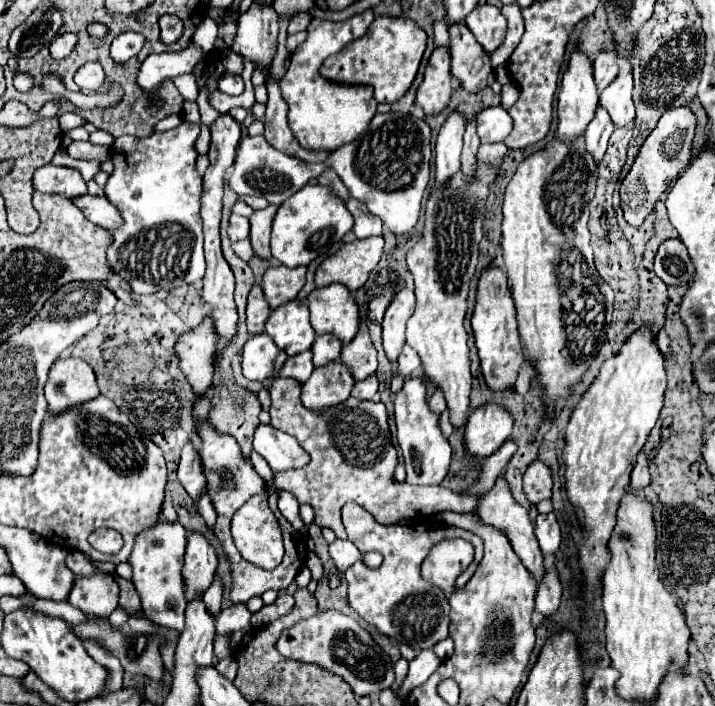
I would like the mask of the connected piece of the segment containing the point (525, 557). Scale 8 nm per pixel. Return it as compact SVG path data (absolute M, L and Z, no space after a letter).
M499 475L497 481L495 481L495 485L493 485L493 489L487 491L487 493L479 499L479 505L473 509L473 513L481 519L481 523L503 531L503 533L507 535L507 539L509 539L513 551L515 551L515 553L521 557L521 561L525 563L525 567L533 573L535 579L541 579L541 575L545 573L545 567L543 567L543 553L541 553L541 549L539 549L539 545L537 545L537 539L535 539L535 535L533 535L533 523L529 521L527 509L523 509L523 507L513 499L511 489L509 489L509 485L507 485L507 481L505 481L503 475Z

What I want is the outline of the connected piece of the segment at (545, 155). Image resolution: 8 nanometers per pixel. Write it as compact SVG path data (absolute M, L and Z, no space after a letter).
M577 137L571 143L563 143L563 141L551 141L545 149L539 149L537 153L529 155L527 159L523 159L513 175L513 179L507 185L505 191L505 201L503 201L503 239L501 239L501 247L503 247L503 259L505 259L505 267L507 267L507 275L511 279L511 293L513 293L513 301L517 307L517 323L519 323L519 335L521 335L521 343L525 349L525 361L529 365L533 365L539 373L539 383L543 385L543 395L545 401L549 403L549 411L555 411L555 401L559 397L571 395L573 387L583 373L587 371L587 367L591 365L591 361L595 359L597 351L601 349L609 323L611 323L611 313L613 313L613 289L599 277L595 265L593 265L593 251L591 251L591 243L589 243L589 229L587 229L587 219L589 219L589 203L595 197L595 185L597 185L597 163L593 159L593 155L585 149L585 137Z

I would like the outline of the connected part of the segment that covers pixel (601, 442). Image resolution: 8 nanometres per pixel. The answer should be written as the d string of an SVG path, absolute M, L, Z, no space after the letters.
M641 325L619 349L617 355L609 357L601 369L599 375L595 377L595 381L591 383L591 387L585 391L585 395L581 397L581 401L577 403L569 427L567 427L567 445L563 451L563 459L567 465L565 471L565 479L567 479L567 495L569 501L575 507L583 507L583 535L585 541L579 549L581 555L581 567L585 573L585 581L589 585L589 589L585 591L585 597L589 601L593 601L593 585L601 581L601 567L605 567L605 563L609 563L609 551L605 551L605 543L613 531L613 523L615 523L615 513L621 501L621 495L625 493L625 487L629 483L629 475L631 475L631 467L635 463L637 451L643 449L649 431L655 427L659 411L663 407L663 393L667 387L667 373L665 373L665 365L663 365L663 353L659 351L657 343L655 343L655 333L653 329Z

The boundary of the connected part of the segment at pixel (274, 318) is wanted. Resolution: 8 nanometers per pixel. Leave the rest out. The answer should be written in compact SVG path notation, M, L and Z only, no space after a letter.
M299 299L273 309L267 319L265 331L289 357L311 349L315 341L315 331L309 323L309 309Z

